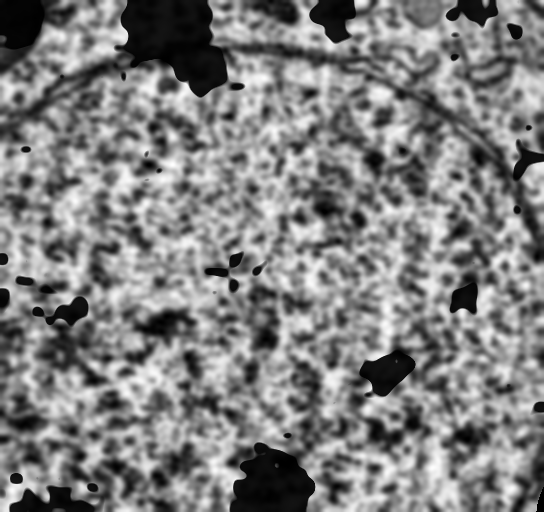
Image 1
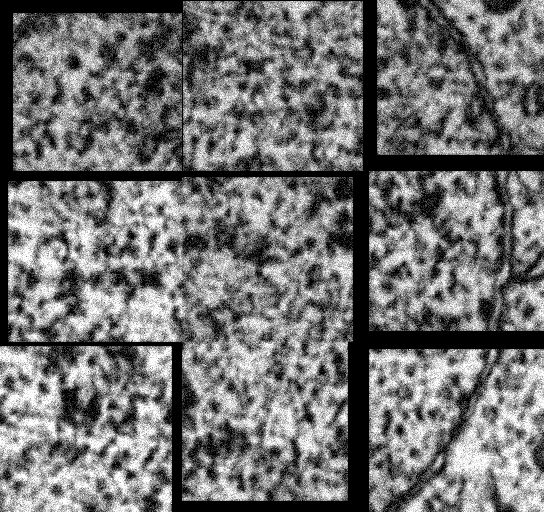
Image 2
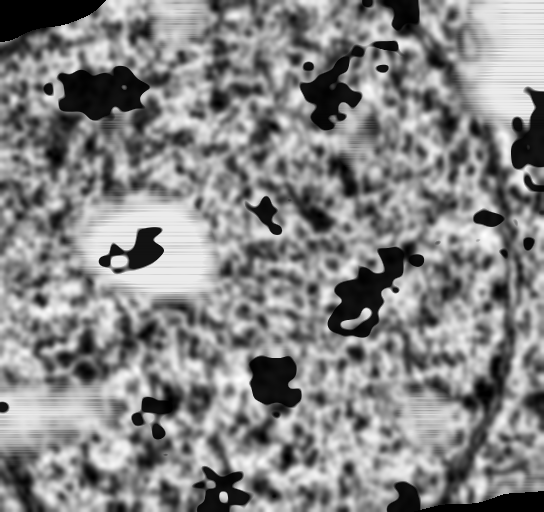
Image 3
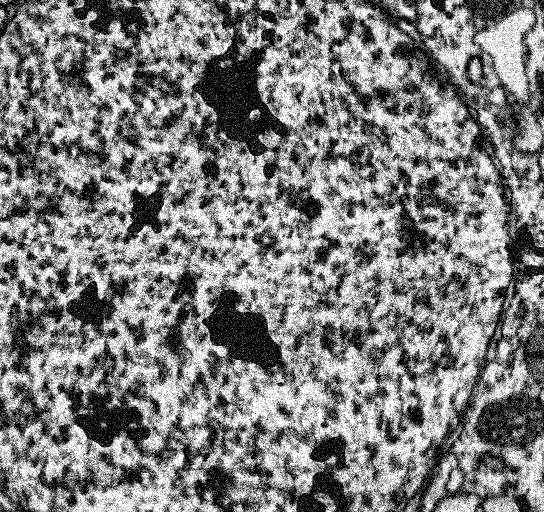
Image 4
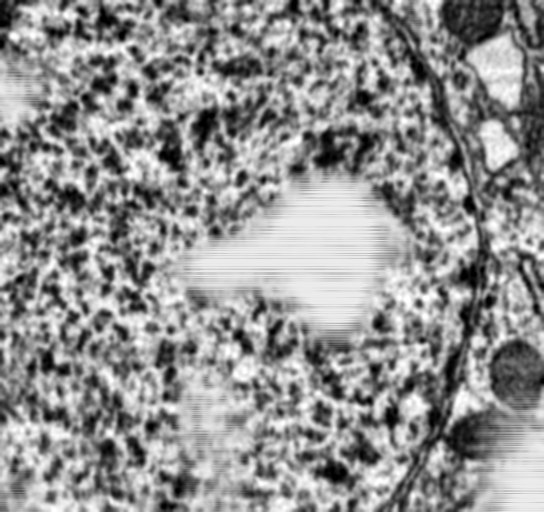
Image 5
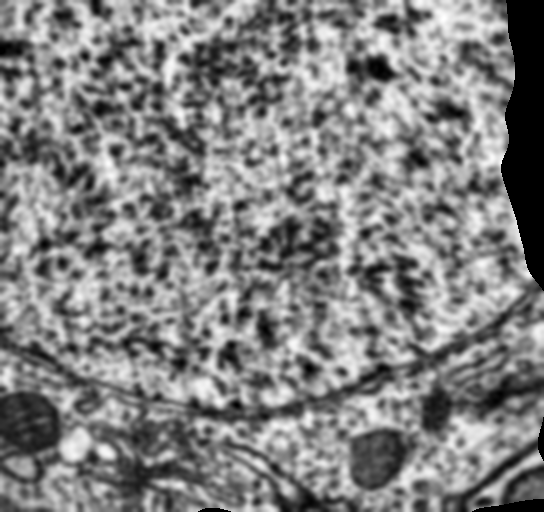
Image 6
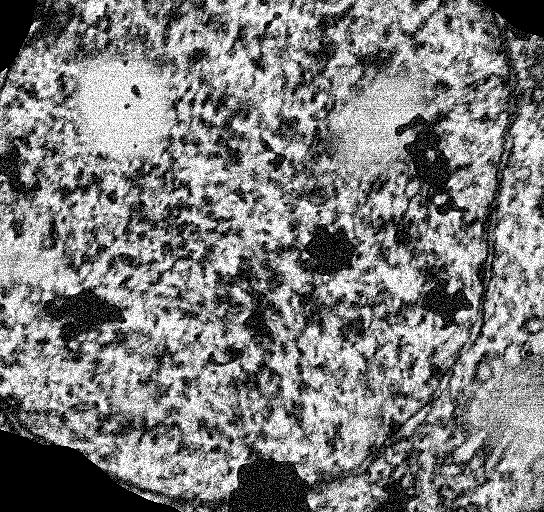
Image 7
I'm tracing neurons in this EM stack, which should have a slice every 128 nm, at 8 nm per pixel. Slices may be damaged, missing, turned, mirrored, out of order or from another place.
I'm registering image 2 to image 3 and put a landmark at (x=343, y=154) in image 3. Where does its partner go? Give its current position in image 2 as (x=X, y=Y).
(x=358, y=162)

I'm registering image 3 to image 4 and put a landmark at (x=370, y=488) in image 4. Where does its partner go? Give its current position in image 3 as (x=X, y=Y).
(x=414, y=469)

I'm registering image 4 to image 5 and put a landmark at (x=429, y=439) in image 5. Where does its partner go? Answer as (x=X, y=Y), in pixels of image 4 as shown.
(x=454, y=430)

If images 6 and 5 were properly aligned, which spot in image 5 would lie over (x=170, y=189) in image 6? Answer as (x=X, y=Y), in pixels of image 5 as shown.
(x=244, y=196)

